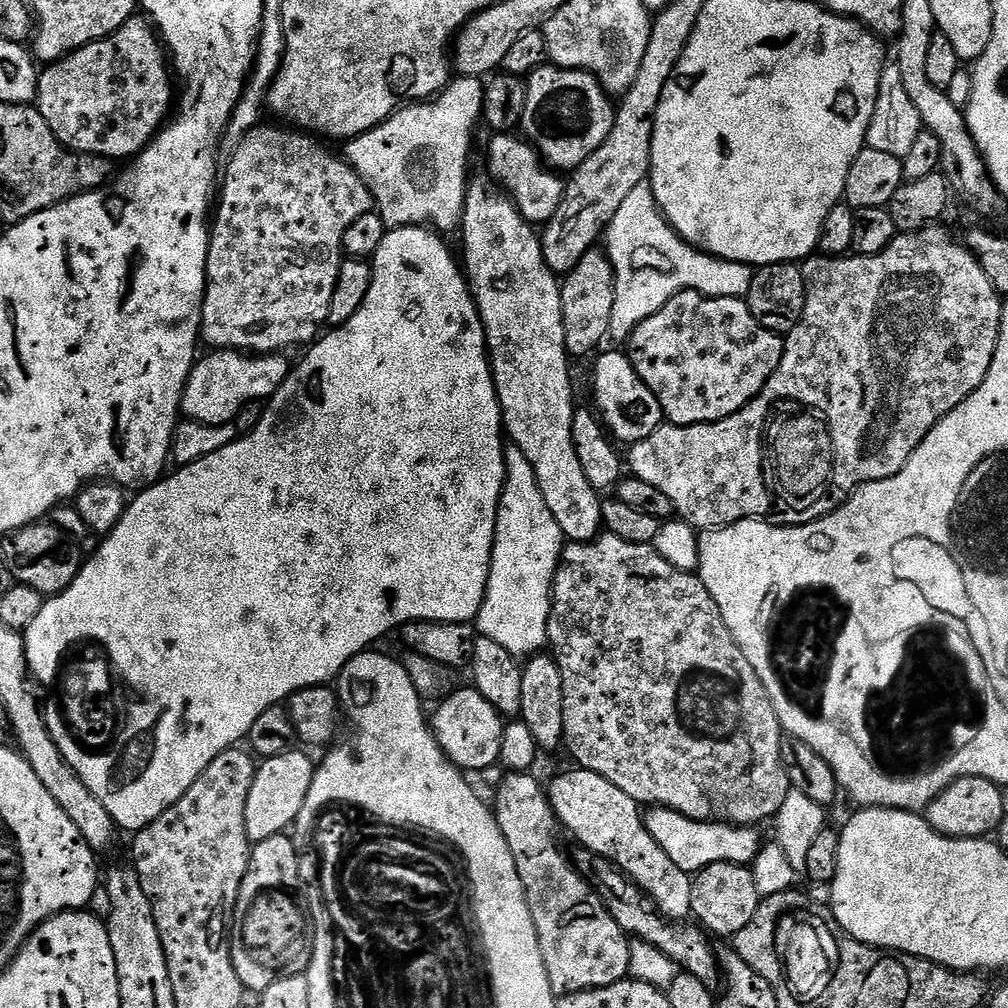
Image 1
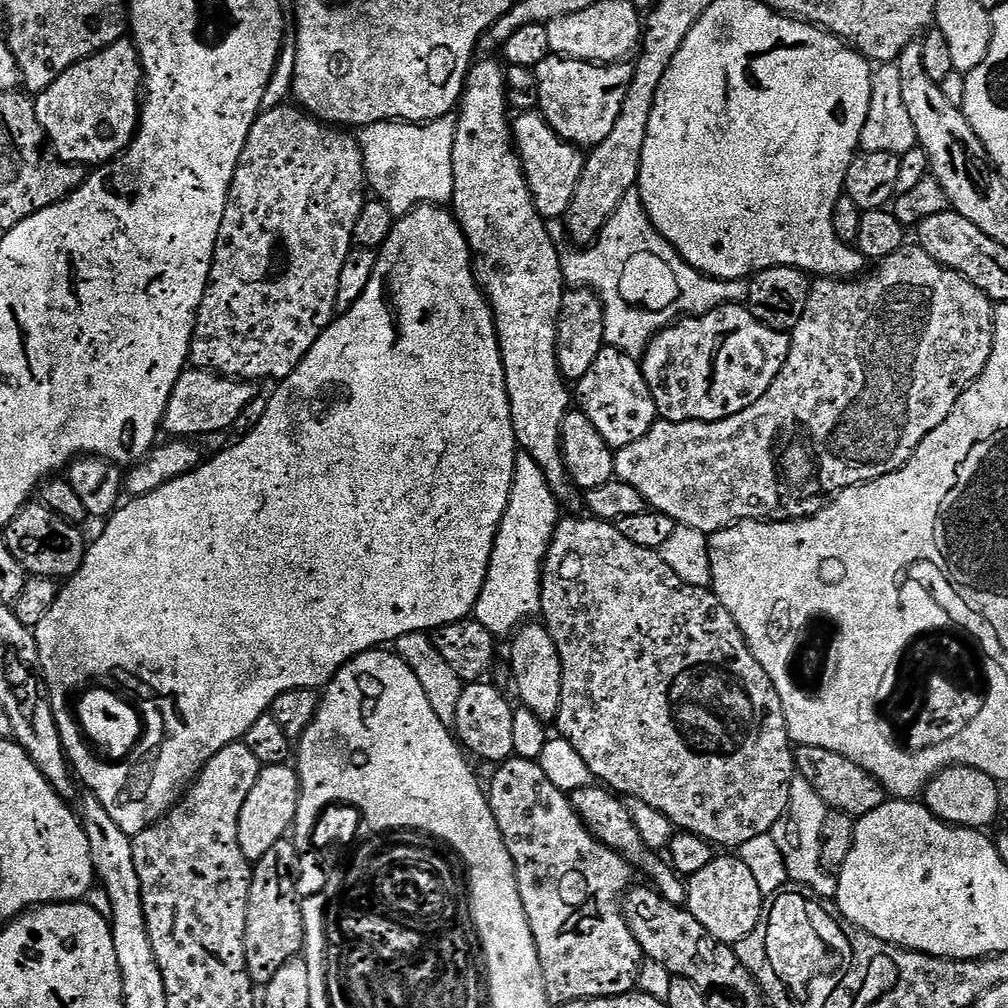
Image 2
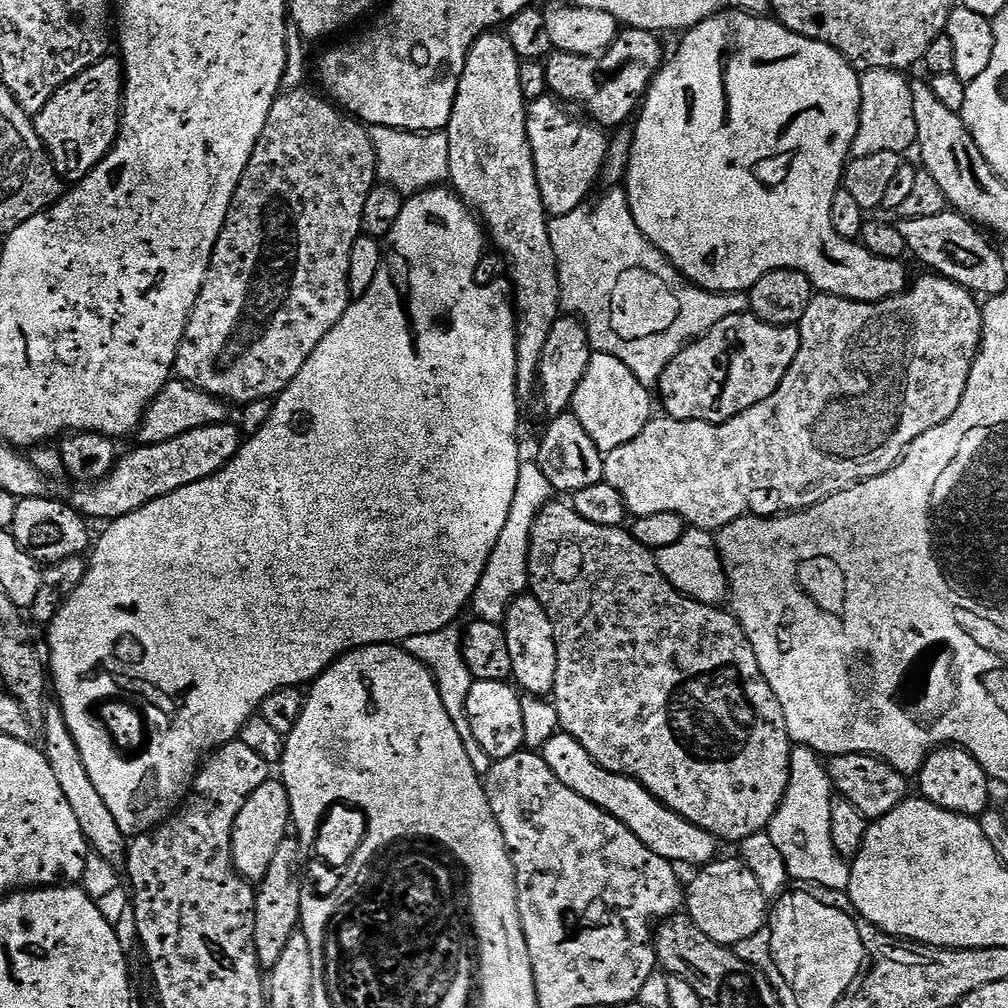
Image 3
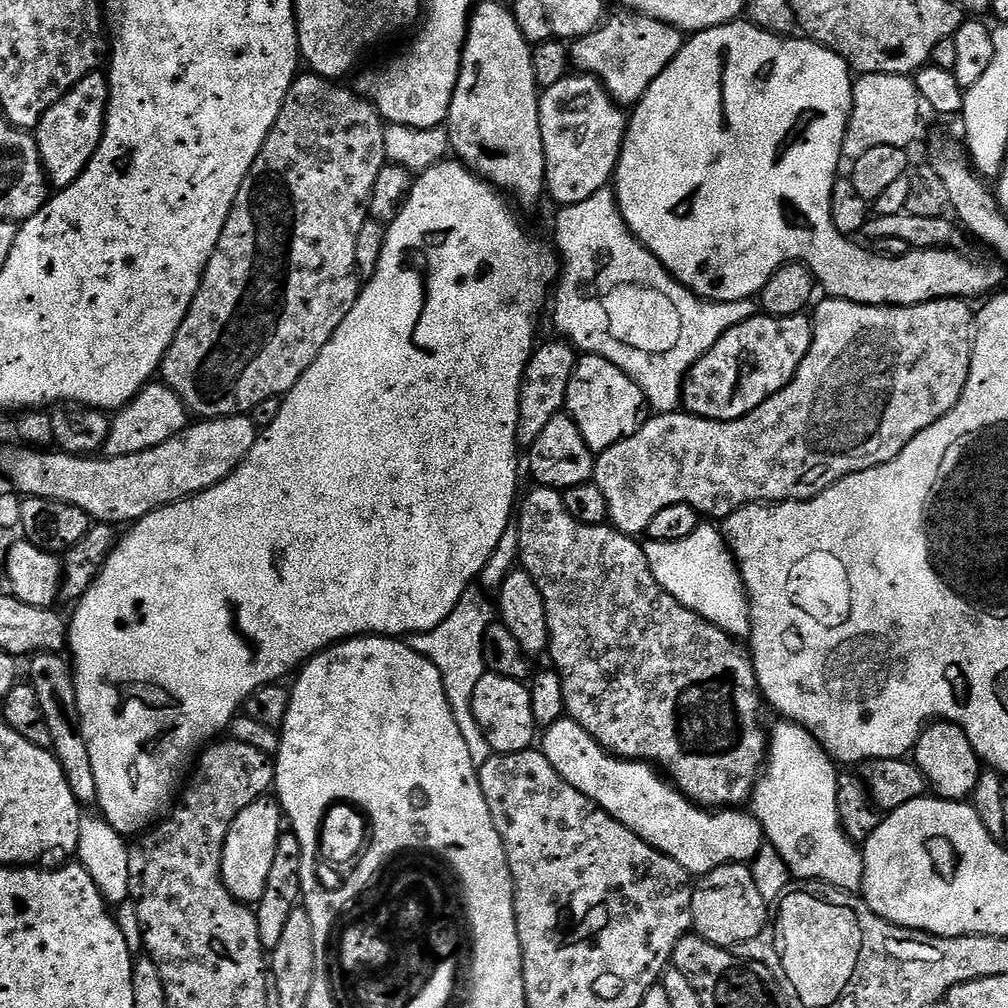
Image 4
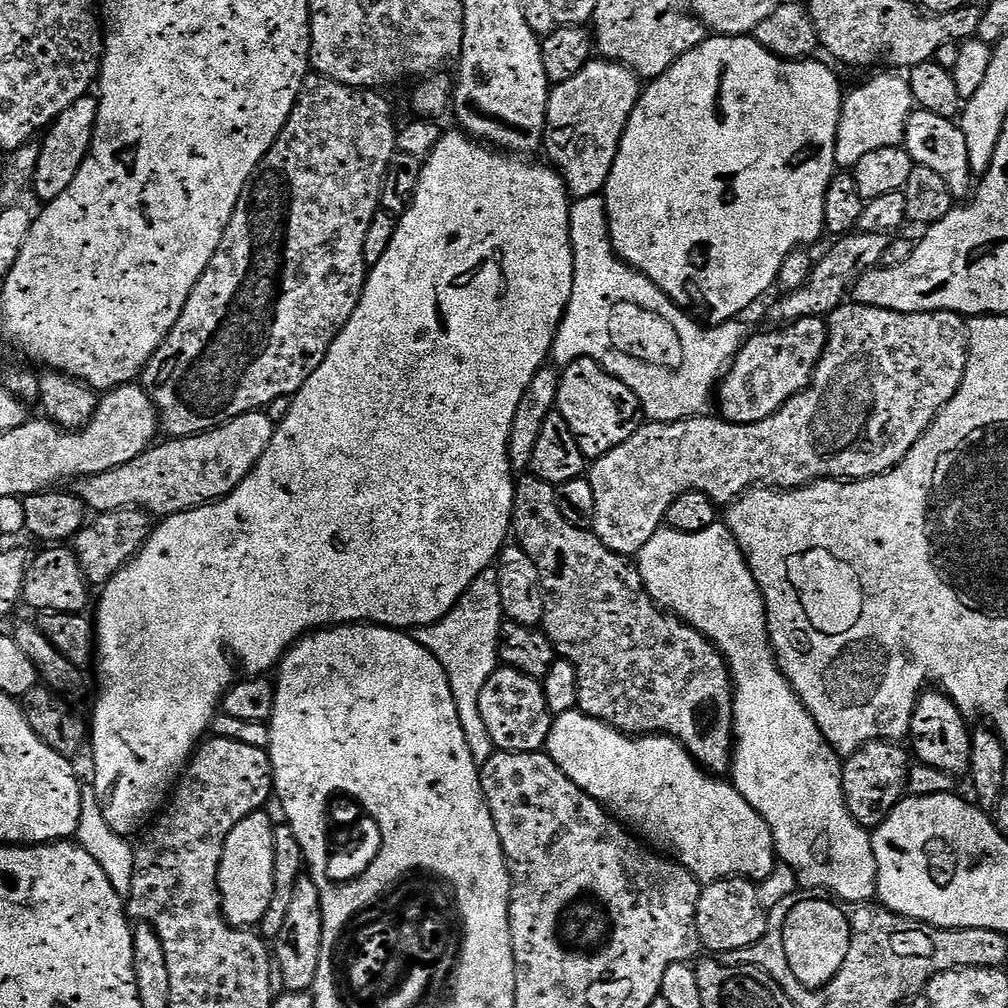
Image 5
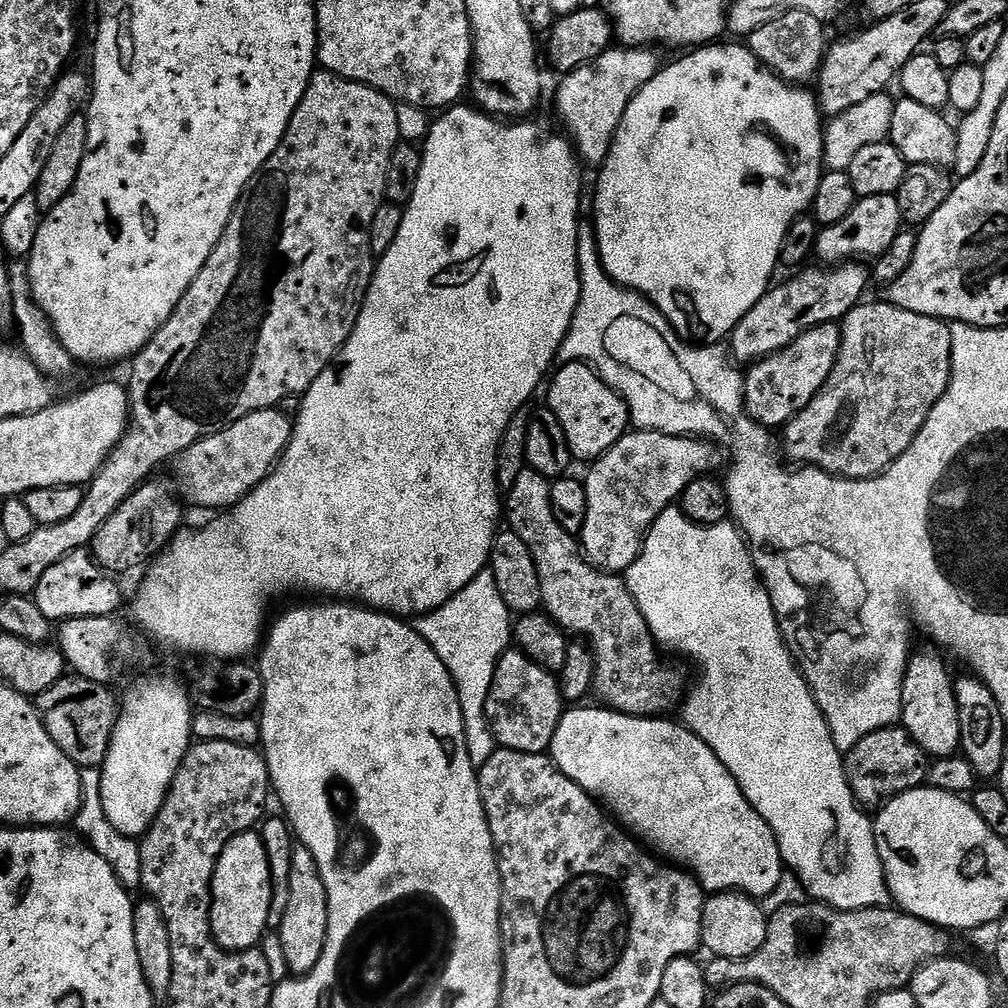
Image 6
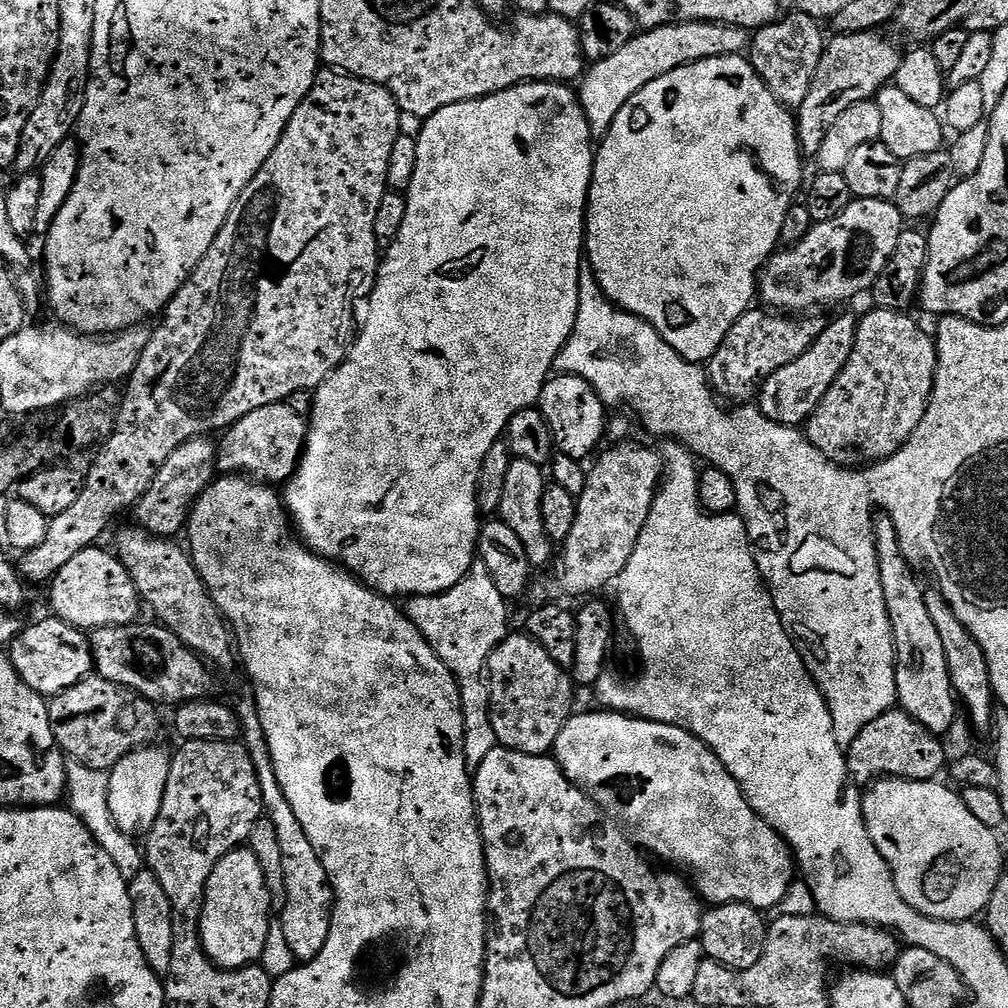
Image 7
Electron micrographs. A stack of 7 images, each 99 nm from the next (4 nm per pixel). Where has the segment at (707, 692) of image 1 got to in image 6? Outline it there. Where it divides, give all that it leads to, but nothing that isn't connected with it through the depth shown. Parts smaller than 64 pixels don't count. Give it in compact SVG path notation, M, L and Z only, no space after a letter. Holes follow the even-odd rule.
M524 467L518 474L514 486L506 492L506 524L530 550L538 570L540 583L540 599L543 611L547 612L565 632L576 638L583 638L592 649L596 660L592 687L595 695L600 695L599 703L614 712L625 712L627 716L663 717L672 707L681 703L686 692L684 680L676 668L667 668L660 661L661 649L652 637L650 626L638 606L638 602L630 594L627 579L623 575L605 572L587 559L573 533L562 530L558 526L558 518L554 518L554 510L550 506L546 478L529 467Z

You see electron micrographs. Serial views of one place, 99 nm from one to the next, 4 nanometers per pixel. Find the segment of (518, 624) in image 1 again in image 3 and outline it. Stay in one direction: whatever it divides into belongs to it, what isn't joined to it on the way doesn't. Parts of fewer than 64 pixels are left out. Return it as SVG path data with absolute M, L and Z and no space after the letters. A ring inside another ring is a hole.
M521 463L518 470L518 486L514 490L514 502L510 502L510 518L506 518L506 526L502 529L502 535L498 537L498 546L494 546L490 562L486 562L486 570L478 582L476 593L472 596L471 607L476 608L475 615L479 619L500 624L512 601L529 591L528 559L534 522L540 511L553 503L553 500L554 490L550 486L550 478L542 474L539 464Z

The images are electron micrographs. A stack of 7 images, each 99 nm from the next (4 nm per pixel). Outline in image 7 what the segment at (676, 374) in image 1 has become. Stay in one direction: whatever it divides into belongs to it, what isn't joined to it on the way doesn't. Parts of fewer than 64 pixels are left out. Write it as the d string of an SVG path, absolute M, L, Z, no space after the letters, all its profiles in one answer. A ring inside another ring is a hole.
M855 315L840 316L832 321L829 319L814 346L810 346L802 358L790 362L790 366L782 366L782 370L770 374L770 378L766 378L760 385L758 407L761 414L779 424L800 426L807 422L822 398L826 398L826 390L830 390L838 374L842 374L846 362L850 362L857 334L858 320Z

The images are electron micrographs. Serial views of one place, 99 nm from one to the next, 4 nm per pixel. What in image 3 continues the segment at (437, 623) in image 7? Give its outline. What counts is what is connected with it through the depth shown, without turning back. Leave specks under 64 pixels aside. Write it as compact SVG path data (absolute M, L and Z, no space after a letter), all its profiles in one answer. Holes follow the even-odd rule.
M449 626L442 630L434 630L434 634L418 634L414 638L403 641L402 647L405 652L418 658L418 662L422 662L432 671L432 677L438 686L438 694L442 694L442 706L446 706L446 714L450 714L450 722L454 722L454 730L458 730L466 746L466 755L469 756L476 773L481 778L487 776L494 762L490 754L486 754L486 750L478 746L478 741L474 739L474 730L470 730L470 718L466 718L466 698L470 694L473 678L466 666L464 637L461 629Z

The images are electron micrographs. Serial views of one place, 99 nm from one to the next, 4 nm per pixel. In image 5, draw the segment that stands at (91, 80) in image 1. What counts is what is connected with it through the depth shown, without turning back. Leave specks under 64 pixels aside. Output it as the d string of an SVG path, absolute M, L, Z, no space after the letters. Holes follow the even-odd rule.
M89 94L78 98L78 102L70 106L70 110L62 110L55 122L48 125L38 144L40 153L30 185L31 191L36 191L40 202L58 198L58 194L62 194L62 190L66 190L66 186L74 182L74 174L78 174L92 145L97 118L98 100L95 95Z

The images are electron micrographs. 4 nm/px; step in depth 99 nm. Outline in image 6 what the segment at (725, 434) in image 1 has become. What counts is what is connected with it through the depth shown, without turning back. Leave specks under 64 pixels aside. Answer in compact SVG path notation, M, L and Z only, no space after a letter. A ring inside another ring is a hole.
M861 302L857 304L850 314L846 314L840 324L842 334L842 346L838 350L838 358L834 362L834 370L830 370L830 378L818 390L815 398L806 407L783 425L784 440L782 436L782 452L789 461L797 460L795 463L800 466L811 466L828 472L831 476L839 476L846 480L869 480L872 476L878 476L884 469L890 467L896 459L914 442L914 438L922 430L930 410L934 410L936 403L942 398L942 394L948 388L952 377L952 330L943 320L936 320L933 316L923 316L902 310L898 306L887 302L881 304L868 304ZM639 430L629 431L627 434L617 442L611 450L606 454L599 456L597 460L591 461L588 476L583 477L584 489L586 490L586 526L578 533L579 543L582 545L582 551L598 568L603 568L605 572L613 574L627 573L631 564L640 557L640 551L644 545L644 538L648 531L651 530L652 524L659 518L666 509L673 507L679 501L680 495L686 490L686 486L690 486L690 482L694 482L694 478L699 476L707 476L709 474L719 473L725 467L726 456L722 451L721 445L711 441L702 440L699 436L667 436L661 432L641 432Z

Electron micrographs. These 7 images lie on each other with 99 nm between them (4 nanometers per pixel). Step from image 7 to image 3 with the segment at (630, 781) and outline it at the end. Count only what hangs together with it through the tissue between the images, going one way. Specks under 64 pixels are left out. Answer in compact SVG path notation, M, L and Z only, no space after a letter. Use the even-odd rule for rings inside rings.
M559 731L554 738L550 738L550 742L546 742L542 749L542 755L546 766L550 766L562 786L569 786L574 794L582 794L582 798L606 809L609 814L622 821L644 845L649 846L654 854L675 864L682 863L682 860L686 864L696 864L695 866L703 866L715 859L718 844L714 836L670 811L636 780L616 775L598 766L594 758L590 758L590 754L582 750L580 743L565 732Z

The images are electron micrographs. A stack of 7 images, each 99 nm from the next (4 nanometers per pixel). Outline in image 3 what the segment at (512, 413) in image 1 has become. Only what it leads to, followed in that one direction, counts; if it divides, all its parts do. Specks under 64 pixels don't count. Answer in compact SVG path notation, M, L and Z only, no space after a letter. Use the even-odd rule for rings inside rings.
M489 30L470 46L462 78L458 82L458 94L454 98L454 110L446 129L450 146L448 180L457 196L472 209L482 221L487 235L504 252L508 259L510 288L514 293L516 313L516 391L521 397L538 388L540 352L550 338L554 322L562 315L560 307L560 279L554 258L554 246L550 246L548 233L549 215L544 211L542 194L538 190L538 178L534 170L534 158L530 150L530 138L526 134L528 106L518 79L518 66L522 57L516 53L507 35Z

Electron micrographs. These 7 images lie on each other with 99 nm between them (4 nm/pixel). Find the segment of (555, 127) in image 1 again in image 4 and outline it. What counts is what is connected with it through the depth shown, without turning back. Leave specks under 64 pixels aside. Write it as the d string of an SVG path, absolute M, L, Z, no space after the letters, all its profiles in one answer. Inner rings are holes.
M623 10L609 15L590 34L579 36L570 44L570 64L577 73L595 76L613 100L621 106L635 106L650 90L654 78L674 62L682 50L686 36L674 26L646 18L637 12Z

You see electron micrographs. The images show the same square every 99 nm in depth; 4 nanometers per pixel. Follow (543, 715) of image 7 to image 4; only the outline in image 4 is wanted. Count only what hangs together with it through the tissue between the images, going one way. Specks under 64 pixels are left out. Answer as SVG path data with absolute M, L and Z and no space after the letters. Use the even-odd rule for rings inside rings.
M485 671L484 676L478 678L478 686L472 695L472 709L474 710L474 718L495 755L501 756L502 754L527 752L535 745L532 744L535 740L537 743L538 729L534 722L534 710L530 706L530 690L525 681L506 678L505 676Z

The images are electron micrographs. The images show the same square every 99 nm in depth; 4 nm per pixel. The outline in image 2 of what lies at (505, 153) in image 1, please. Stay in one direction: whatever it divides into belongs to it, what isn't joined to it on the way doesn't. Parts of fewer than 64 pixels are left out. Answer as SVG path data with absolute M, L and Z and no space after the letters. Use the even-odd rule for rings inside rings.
M539 110L519 113L511 121L511 125L512 142L517 156L520 157L520 165L524 168L524 176L528 180L528 188L532 192L536 209L548 222L567 217L574 190L578 190L578 178L582 178L585 153L575 144L563 140L548 125Z

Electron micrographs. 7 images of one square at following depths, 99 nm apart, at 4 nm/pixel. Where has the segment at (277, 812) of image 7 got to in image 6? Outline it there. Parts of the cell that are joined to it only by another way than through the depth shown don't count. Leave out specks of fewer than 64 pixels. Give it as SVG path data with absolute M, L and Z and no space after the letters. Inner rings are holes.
M303 846L293 847L290 858L290 902L286 902L286 914L282 914L282 922L278 929L286 956L286 966L293 977L305 976L318 966L318 958L322 958L322 950L326 946L328 933L328 899L324 876L318 870L318 862L314 862L314 854Z

